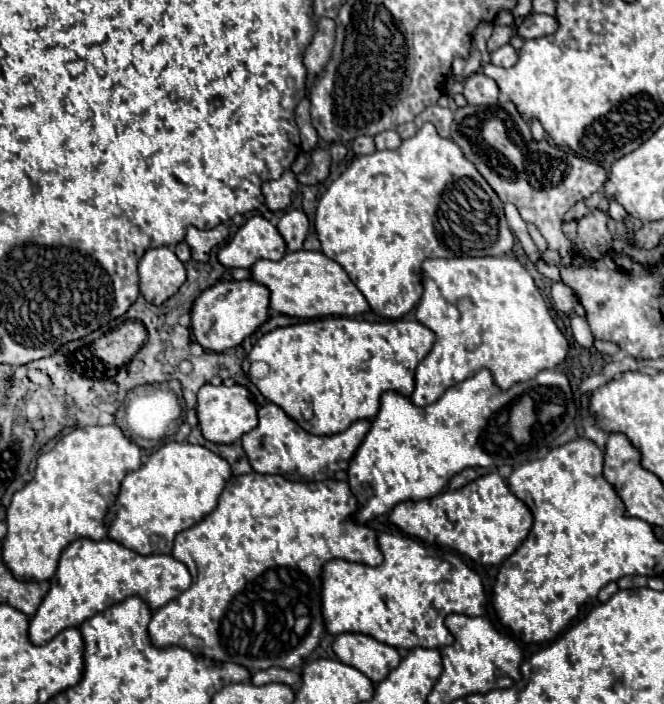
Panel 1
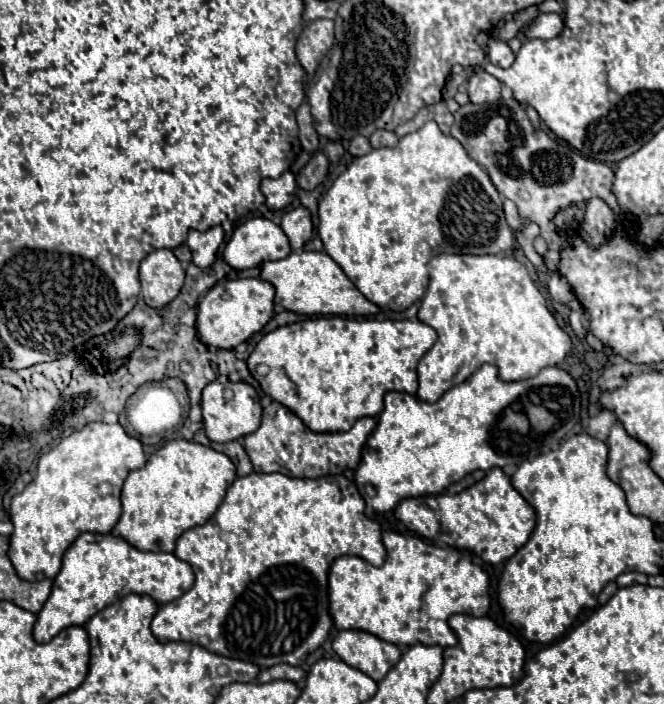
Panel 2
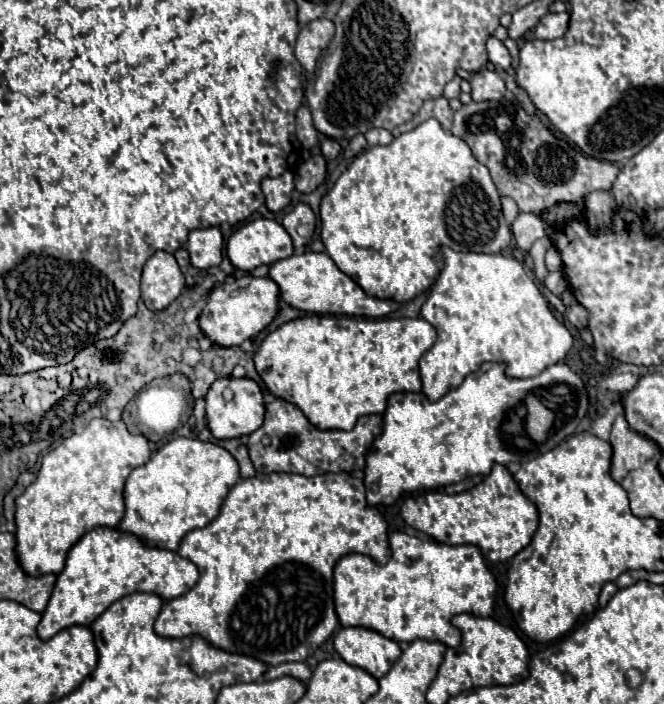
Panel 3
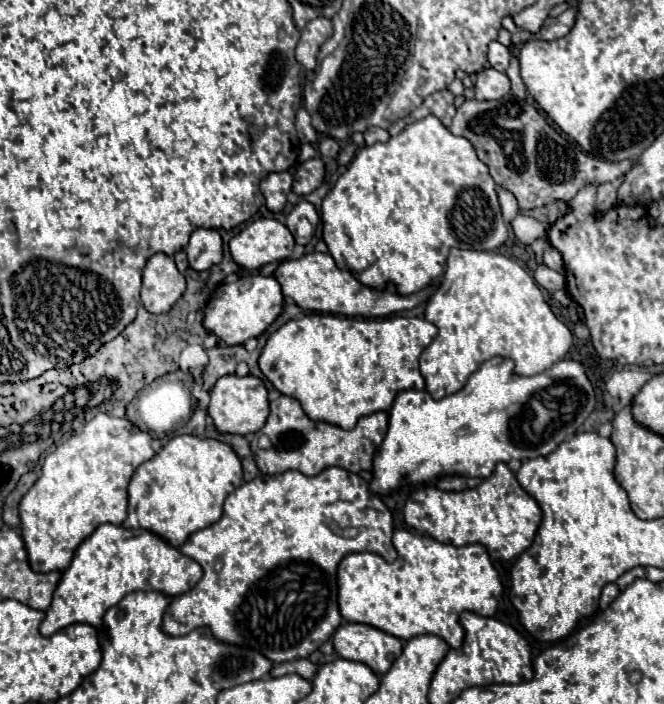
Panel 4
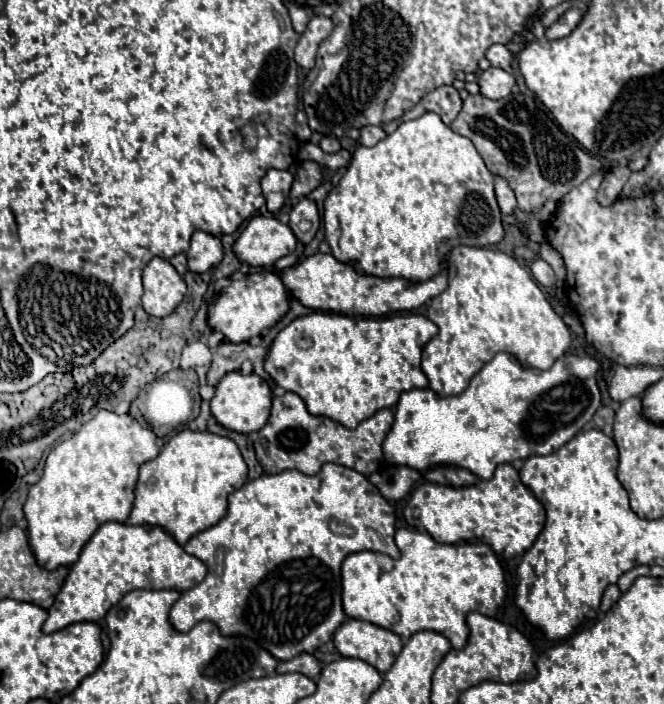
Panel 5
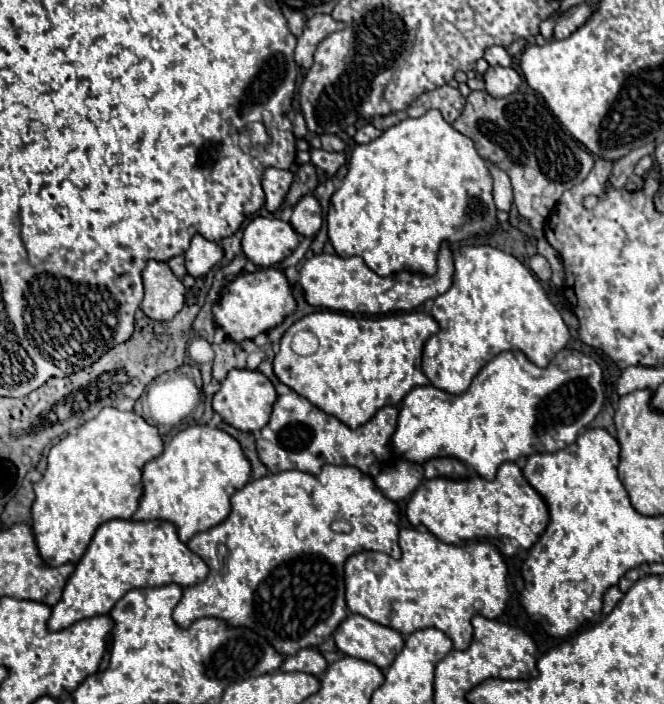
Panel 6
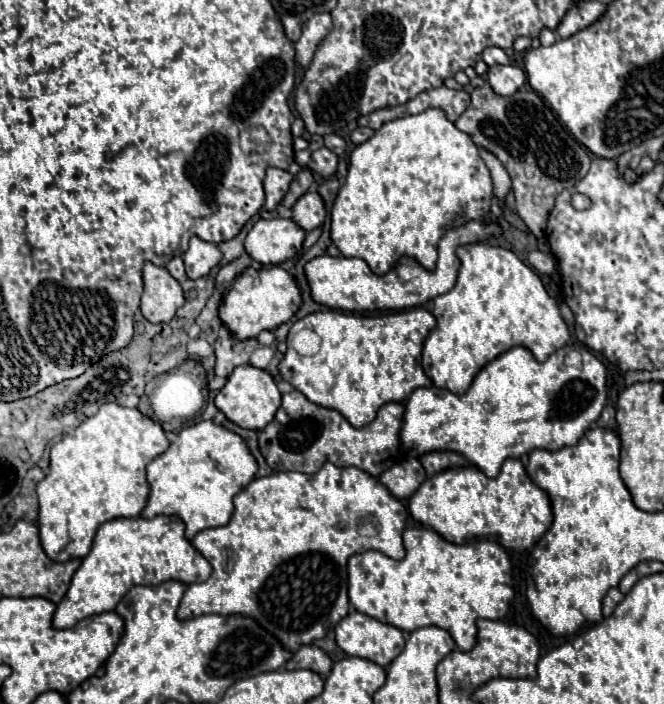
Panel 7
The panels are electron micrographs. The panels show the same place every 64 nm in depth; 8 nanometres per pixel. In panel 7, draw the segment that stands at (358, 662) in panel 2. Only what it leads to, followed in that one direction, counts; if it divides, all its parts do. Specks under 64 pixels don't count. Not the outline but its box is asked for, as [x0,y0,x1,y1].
[336,610,404,666]

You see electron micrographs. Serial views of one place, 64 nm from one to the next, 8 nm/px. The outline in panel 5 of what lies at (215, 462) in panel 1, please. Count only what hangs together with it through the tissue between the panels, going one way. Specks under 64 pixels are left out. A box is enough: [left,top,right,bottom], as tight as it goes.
[128,430,248,546]

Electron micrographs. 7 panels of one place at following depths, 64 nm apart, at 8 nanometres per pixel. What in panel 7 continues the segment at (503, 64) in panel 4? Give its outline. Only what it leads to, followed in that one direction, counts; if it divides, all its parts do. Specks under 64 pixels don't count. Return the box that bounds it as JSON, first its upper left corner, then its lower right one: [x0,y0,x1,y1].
[482,48,510,66]

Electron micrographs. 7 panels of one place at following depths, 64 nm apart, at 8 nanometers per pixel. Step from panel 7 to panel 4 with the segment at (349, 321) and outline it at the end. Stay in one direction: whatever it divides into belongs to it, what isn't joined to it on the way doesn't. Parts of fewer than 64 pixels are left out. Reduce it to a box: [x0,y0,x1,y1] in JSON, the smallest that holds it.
[258,314,436,430]

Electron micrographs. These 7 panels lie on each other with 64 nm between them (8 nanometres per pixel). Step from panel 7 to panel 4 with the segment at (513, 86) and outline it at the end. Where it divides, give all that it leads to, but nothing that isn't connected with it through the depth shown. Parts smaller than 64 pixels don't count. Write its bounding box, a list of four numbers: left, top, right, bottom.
[474,68,510,100]

